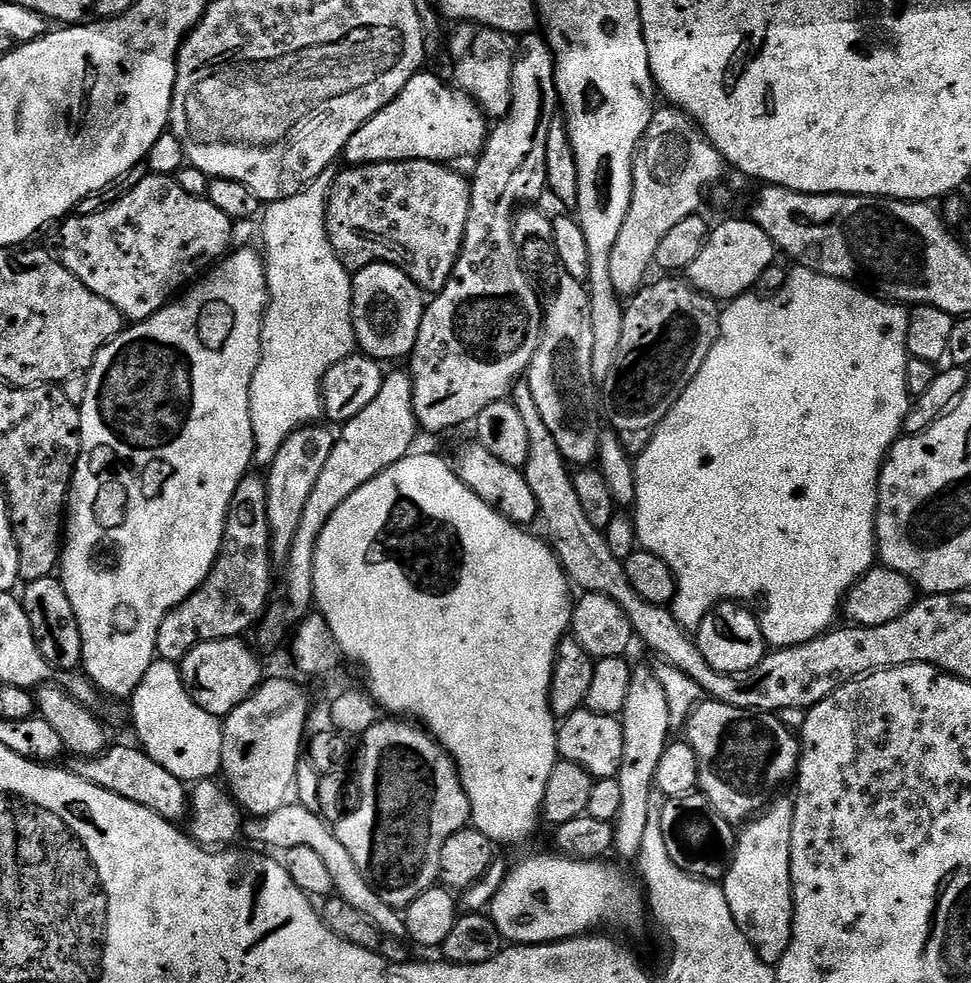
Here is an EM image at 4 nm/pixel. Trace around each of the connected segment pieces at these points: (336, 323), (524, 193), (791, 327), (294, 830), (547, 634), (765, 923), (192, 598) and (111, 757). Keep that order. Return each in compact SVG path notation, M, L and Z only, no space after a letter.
M332 165L322 170L302 191L285 199L271 201L261 215L262 227L256 220L237 221L233 225L233 239L242 246L262 237L261 249L267 272L268 306L263 320L263 334L260 339L260 361L250 386L250 418L254 430L257 465L271 465L272 459L284 439L296 428L319 421L324 412L320 399L320 382L326 370L342 358L353 355L357 347L356 332L352 324L352 276L349 269L338 258L329 242L325 226L325 208L329 191L336 180L337 167Z
M524 34L519 40L520 48L518 44L518 51L512 61L513 101L510 102L510 110L489 131L475 161L476 169L470 172L470 218L466 222L460 256L452 271L452 279L446 282L442 291L427 301L410 355L412 409L417 425L423 431L425 428L428 432L444 432L459 424L471 425L486 406L505 399L512 383L514 388L517 381L527 373L540 341L540 298L536 295L529 273L521 265L518 241L512 236L512 218L521 202L536 202L540 195L545 195L548 187L547 130L558 117L556 59L552 57L550 46L543 35Z
M797 267L795 271L788 272L788 280L776 292L735 297L721 311L720 337L714 342L706 362L702 362L690 386L681 392L675 406L634 460L636 538L641 549L653 552L673 572L676 594L670 610L676 621L685 630L695 630L708 611L721 600L751 602L765 641L773 649L792 647L829 631L837 623L836 612L838 616L849 589L877 563L876 505L880 503L880 468L902 435L910 407L907 388L908 312L900 309L903 307L899 303L881 298L849 281L835 280L833 276L823 276L810 268Z
M299 802L291 803L281 803L278 810L274 810L263 819L249 819L246 824L246 836L248 832L250 839L261 840L262 843L269 844L277 850L294 846L310 846L310 850L315 850L322 857L322 863L330 873L335 895L341 896L343 900L350 902L350 906L355 906L360 913L366 914L366 918L370 918L370 922L374 922L374 926L378 926L381 933L397 938L403 937L405 931L401 913L391 908L386 902L382 902L378 894L374 894L370 882L362 878L362 870L358 870L354 858L350 858L346 846L342 846L342 842L336 836L333 825L325 820L319 811L306 808Z
M416 455L405 456L397 464L366 482L366 486L350 494L350 498L346 498L342 506L335 508L324 523L316 537L312 553L314 604L326 618L341 653L347 659L349 656L350 659L357 660L364 667L364 672L368 675L367 691L377 705L383 711L384 708L388 711L385 713L419 722L452 755L460 775L460 784L470 798L471 827L486 834L486 838L493 842L524 840L535 830L536 820L538 824L541 819L546 782L558 759L558 720L548 705L548 690L556 651L572 627L574 588L564 572L564 567L560 565L560 559L543 539L540 541L538 537L531 536L528 530L512 524L502 513L482 502L478 494L471 492L460 481L449 461L447 464L440 456Z
M776 800L767 805L755 818L749 819L739 829L734 840L734 847L726 865L722 887L726 894L726 902L730 902L730 914L734 914L734 922L746 934L746 938L756 948L767 964L777 965L784 957L792 941L792 805L793 801Z
M255 474L245 476L238 486L234 498L228 507L228 517L224 523L224 537L220 543L220 552L216 556L210 574L178 607L172 608L166 618L162 618L162 626L158 626L156 635L156 655L159 659L179 662L194 646L211 640L235 640L243 637L257 627L269 603L268 590L272 582L271 570L274 562L268 546L268 519L266 518L266 494L268 489L265 481Z
M116 744L104 749L99 756L72 758L66 767L78 778L91 784L97 784L102 790L110 790L110 794L118 794L138 806L146 806L163 820L180 822L185 819L186 805L190 795L185 781L174 778L170 770L158 766L155 755L149 754L139 746L131 748L128 744Z

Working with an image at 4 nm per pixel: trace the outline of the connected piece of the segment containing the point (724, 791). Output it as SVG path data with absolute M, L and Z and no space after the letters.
M711 698L697 703L692 711L687 713L686 742L696 755L696 778L699 791L706 799L712 801L712 807L725 820L744 822L765 807L766 799L764 800L763 794L752 792L752 788L776 788L783 780L791 781L795 777L796 767L800 764L800 742L797 733L793 729L791 732L780 719L779 715L770 712L754 712L750 708L735 708Z

